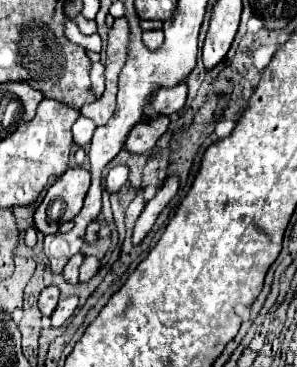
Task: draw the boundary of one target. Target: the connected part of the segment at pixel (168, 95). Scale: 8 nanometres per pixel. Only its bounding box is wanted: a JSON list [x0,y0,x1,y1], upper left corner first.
[143,82,187,120]

